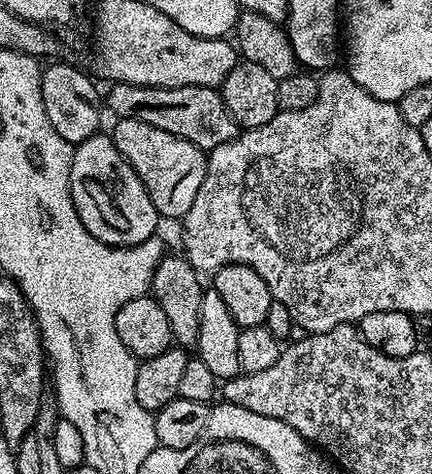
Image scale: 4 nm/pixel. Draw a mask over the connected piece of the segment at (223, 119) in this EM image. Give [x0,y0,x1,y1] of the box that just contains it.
[106,83,238,150]

